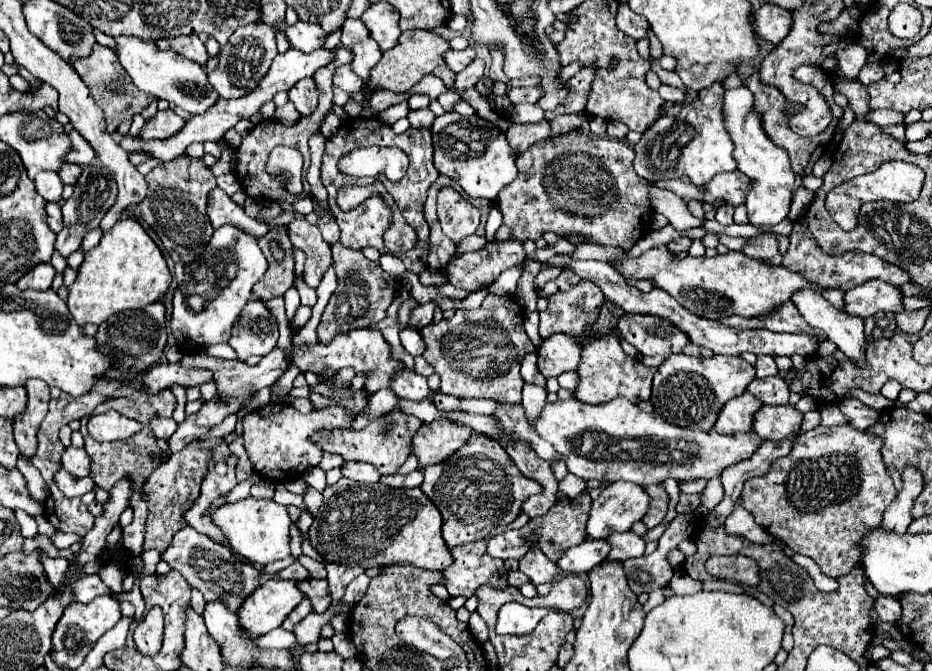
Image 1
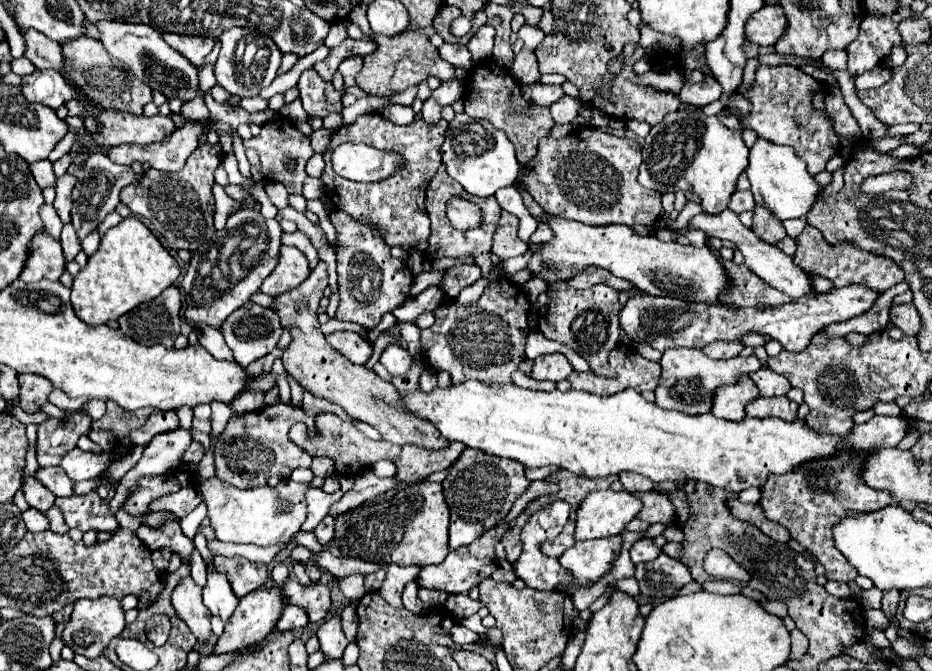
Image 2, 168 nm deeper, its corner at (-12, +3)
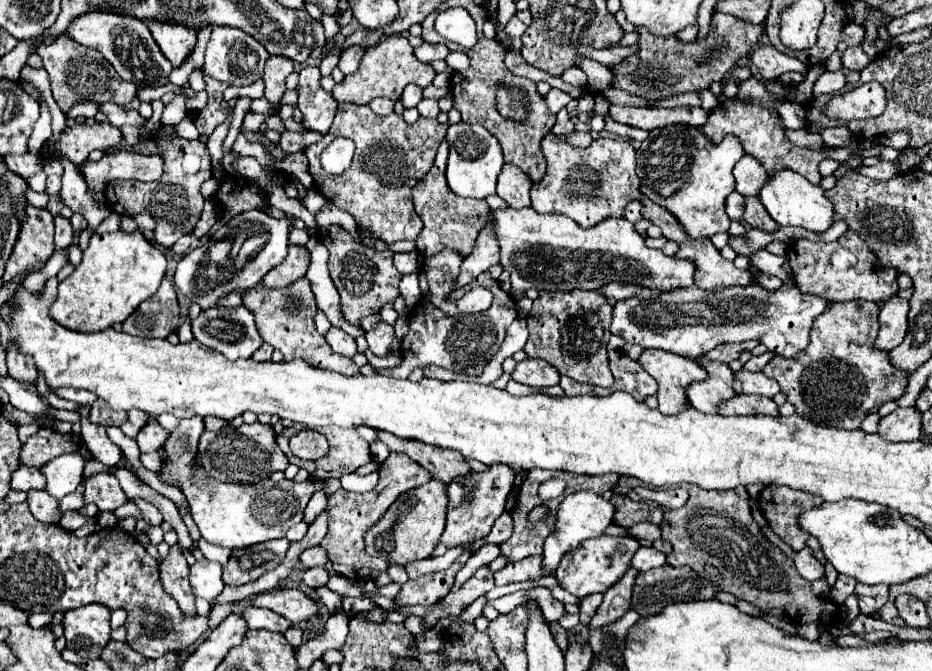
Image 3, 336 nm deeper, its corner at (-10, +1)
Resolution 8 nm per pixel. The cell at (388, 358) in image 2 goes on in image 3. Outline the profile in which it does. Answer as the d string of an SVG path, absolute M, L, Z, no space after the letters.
M380 320L376 328L372 328L372 330L366 332L366 340L368 340L368 348L376 356L386 356L386 354L390 354L388 346L394 340L394 328L390 324L386 324L384 320Z

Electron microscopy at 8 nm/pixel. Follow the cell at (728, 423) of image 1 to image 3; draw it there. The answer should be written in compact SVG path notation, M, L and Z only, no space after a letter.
M704 356L694 358L694 360L706 370L708 378L702 382L692 382L686 388L686 398L688 398L690 406L694 406L696 410L700 410L704 414L714 414L716 406L722 400L736 396L736 392L732 390L734 374L728 368L728 364L712 362L712 360L706 360Z

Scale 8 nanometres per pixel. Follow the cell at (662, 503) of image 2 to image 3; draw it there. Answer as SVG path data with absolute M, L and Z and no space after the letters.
M612 496L610 502L614 504L614 524L622 528L630 528L638 522L652 522L660 524L662 522L662 510L658 506L648 506L646 502L634 502L626 496Z

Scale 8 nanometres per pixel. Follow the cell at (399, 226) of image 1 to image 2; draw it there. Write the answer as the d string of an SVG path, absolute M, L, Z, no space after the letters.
M332 212L330 220L338 232L338 284L340 284L340 306L336 310L338 320L358 322L366 328L374 328L382 314L398 308L408 296L414 274L406 264L390 256L388 244L376 226L360 222L346 212Z

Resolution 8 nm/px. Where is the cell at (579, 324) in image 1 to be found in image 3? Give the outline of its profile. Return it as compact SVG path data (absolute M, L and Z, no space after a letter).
M572 290L572 292L540 292L528 314L530 338L524 346L528 358L542 358L552 364L560 374L576 382L610 388L614 378L608 368L606 344L610 340L612 306L598 292Z

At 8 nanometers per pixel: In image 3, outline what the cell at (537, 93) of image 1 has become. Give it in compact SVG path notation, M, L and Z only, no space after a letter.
M552 88L546 96L544 96L544 100L548 102L548 108L554 112L554 114L558 114L572 98L566 94L566 92L562 92L562 90L556 90L556 88Z

